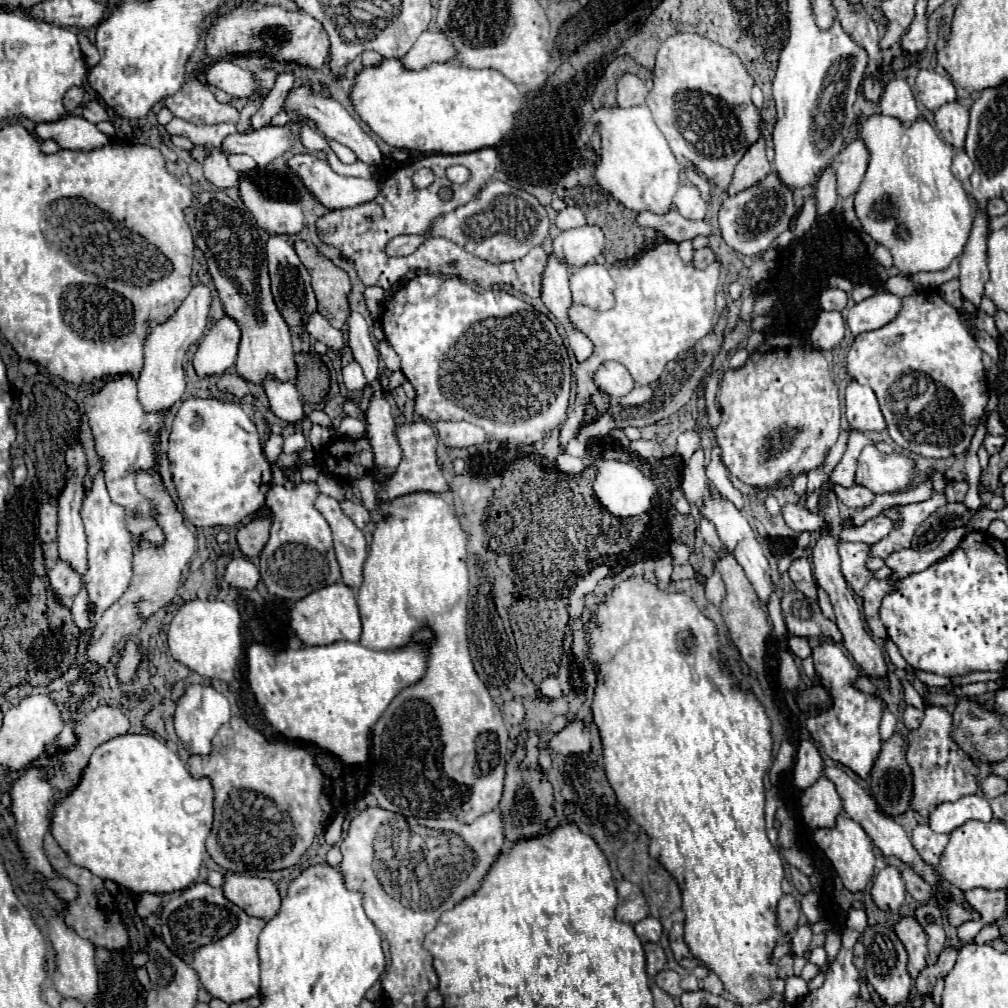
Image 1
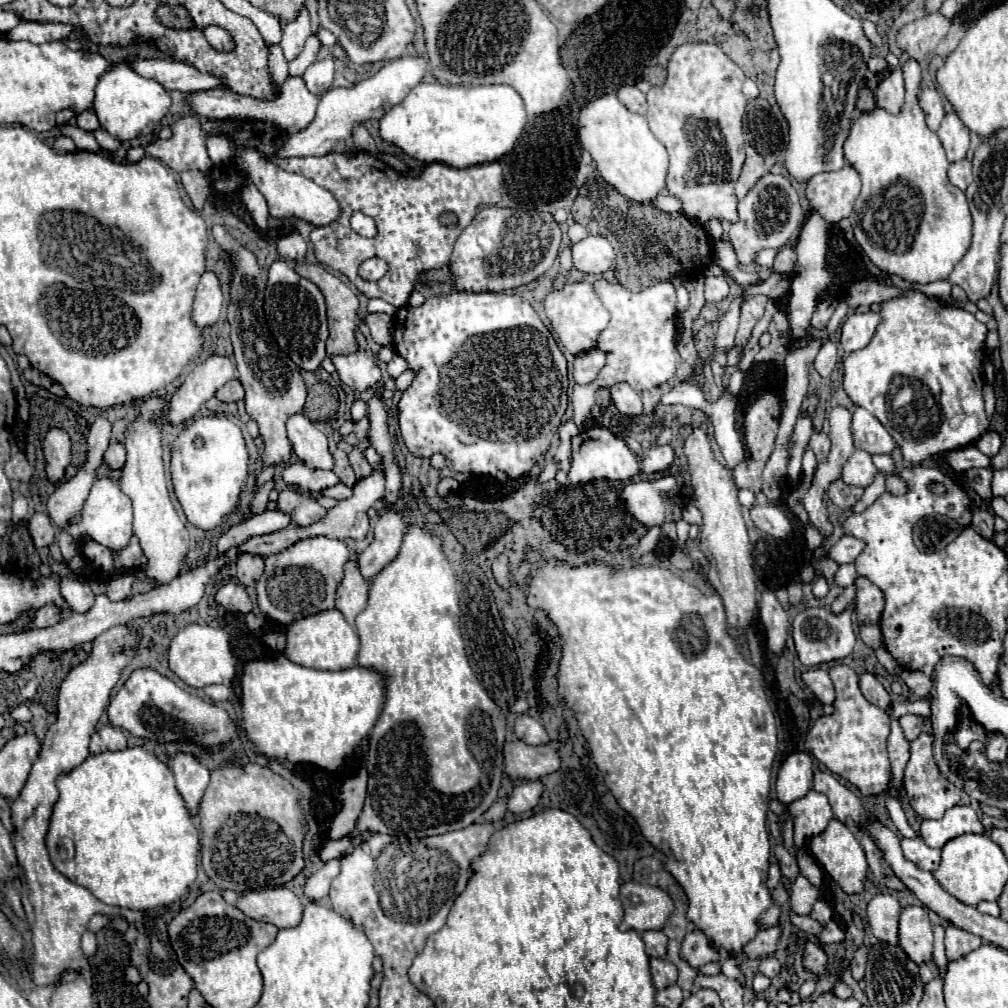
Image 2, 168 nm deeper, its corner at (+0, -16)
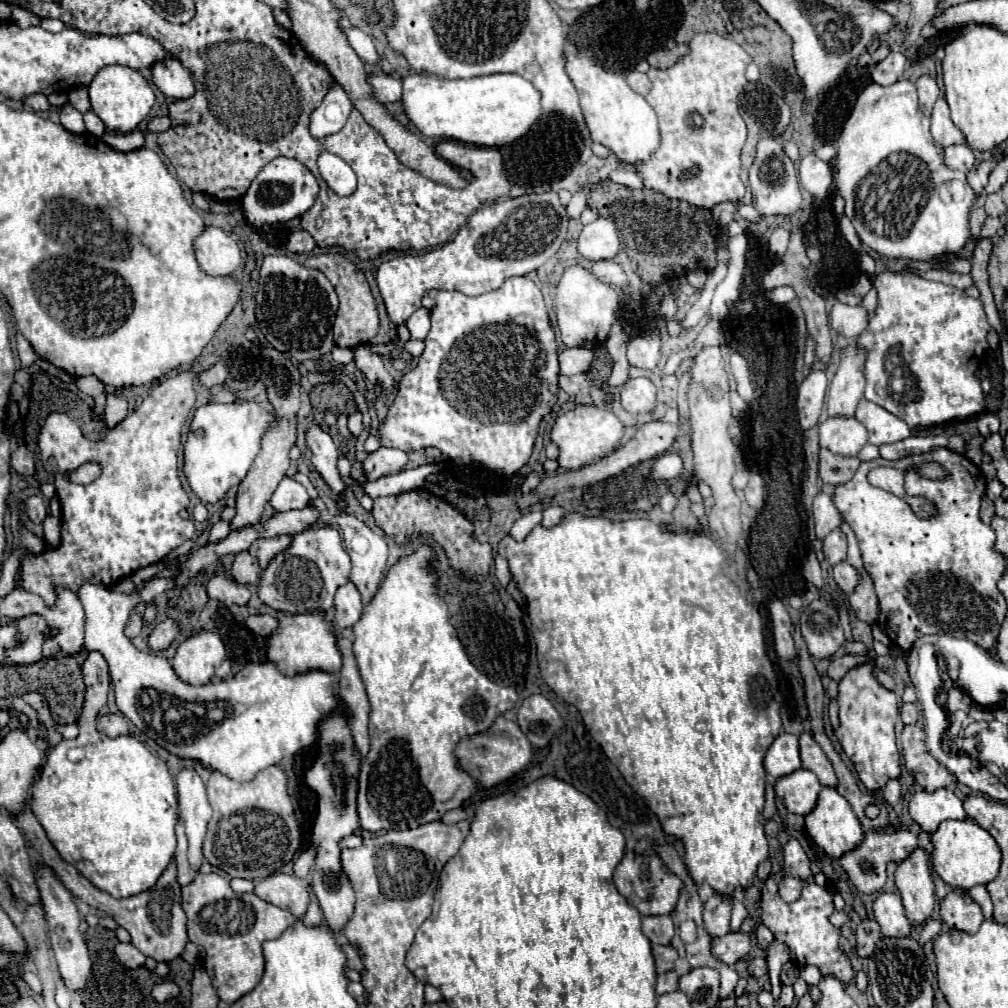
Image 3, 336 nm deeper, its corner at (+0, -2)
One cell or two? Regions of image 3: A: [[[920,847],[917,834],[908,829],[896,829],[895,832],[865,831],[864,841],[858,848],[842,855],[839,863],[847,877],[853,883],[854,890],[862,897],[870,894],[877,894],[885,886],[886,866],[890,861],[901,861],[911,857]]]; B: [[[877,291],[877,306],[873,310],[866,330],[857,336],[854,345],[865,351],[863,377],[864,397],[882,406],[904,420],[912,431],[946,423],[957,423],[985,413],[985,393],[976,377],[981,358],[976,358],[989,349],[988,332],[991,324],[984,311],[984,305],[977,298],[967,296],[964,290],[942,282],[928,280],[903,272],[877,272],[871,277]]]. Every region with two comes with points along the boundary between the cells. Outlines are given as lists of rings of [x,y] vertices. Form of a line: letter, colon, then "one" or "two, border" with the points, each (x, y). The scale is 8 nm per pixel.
A: one
B: one

